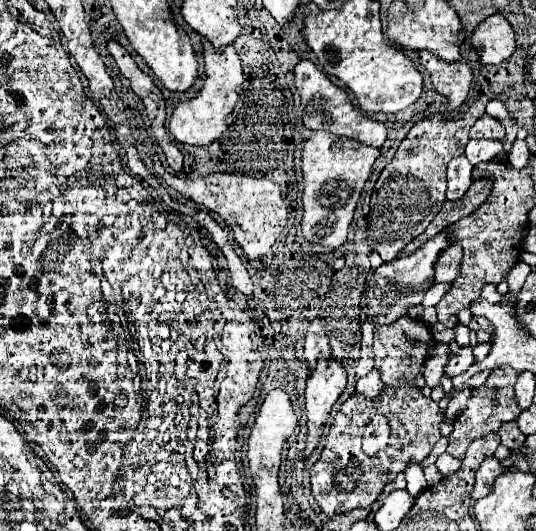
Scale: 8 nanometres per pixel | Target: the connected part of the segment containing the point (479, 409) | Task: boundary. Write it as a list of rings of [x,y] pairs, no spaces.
[[[500,367],[500,369],[494,369],[490,375],[488,375],[488,383],[482,385],[482,387],[476,387],[472,391],[472,397],[466,405],[466,409],[456,417],[454,421],[454,431],[450,433],[450,445],[448,445],[448,453],[462,459],[468,445],[478,439],[478,437],[484,437],[488,433],[494,433],[500,429],[502,423],[506,421],[514,421],[520,413],[520,407],[514,399],[514,383],[516,383],[516,377],[518,377],[518,371],[510,369],[510,367]]]

